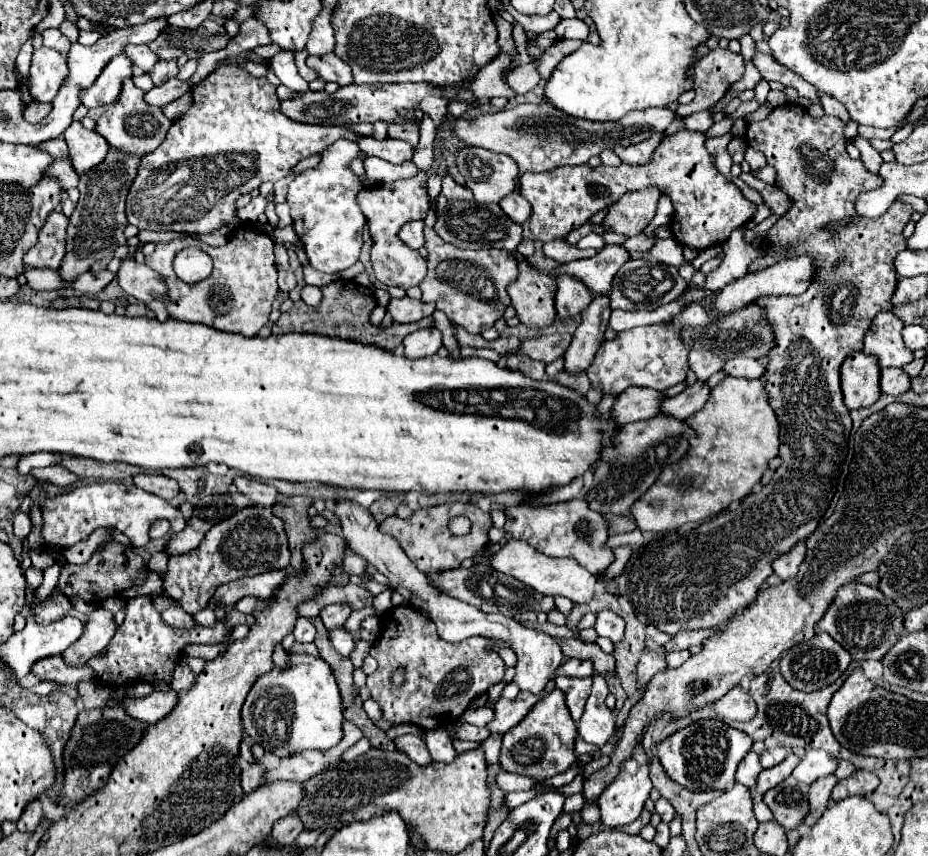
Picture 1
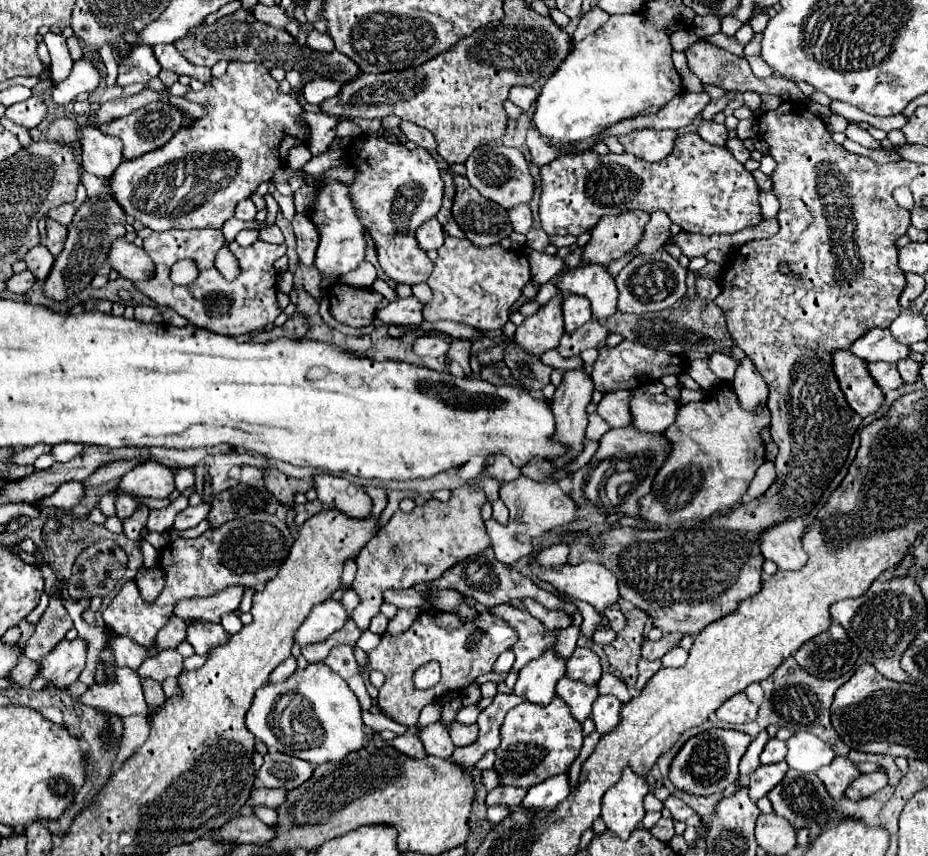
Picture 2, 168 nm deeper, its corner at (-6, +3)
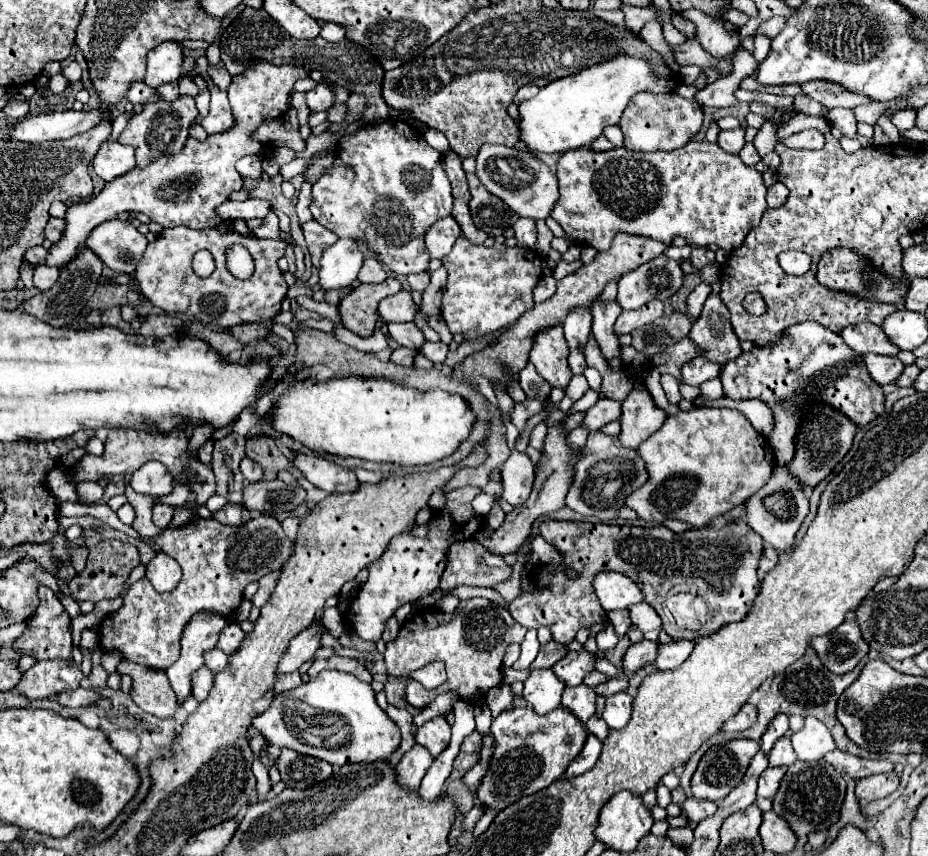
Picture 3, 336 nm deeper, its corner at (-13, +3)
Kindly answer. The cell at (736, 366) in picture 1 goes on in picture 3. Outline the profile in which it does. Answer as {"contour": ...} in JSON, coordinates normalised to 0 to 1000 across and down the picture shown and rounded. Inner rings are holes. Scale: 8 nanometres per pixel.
{"contour":[[[748,418],[735,428],[733,444],[735,444],[735,449],[754,451],[756,446],[761,446],[765,442],[772,442],[774,435],[776,435],[776,425],[763,425],[763,421]]]}

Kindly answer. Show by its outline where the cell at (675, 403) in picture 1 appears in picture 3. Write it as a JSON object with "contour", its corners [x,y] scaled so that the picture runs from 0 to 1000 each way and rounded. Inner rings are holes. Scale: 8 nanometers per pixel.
{"contour":[[[688,444],[681,458],[670,470],[670,505],[666,509],[668,519],[679,526],[688,526],[688,521],[698,509],[703,509],[703,505],[707,505],[718,491],[718,484],[707,477],[700,458],[690,458],[690,453],[692,446]]]}

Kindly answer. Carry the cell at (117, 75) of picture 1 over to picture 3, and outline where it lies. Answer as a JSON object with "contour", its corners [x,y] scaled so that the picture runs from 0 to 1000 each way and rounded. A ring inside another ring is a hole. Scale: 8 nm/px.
{"contour":[[[179,47],[159,61],[159,82],[155,96],[170,103],[177,96],[190,96],[196,89],[198,54],[190,47]]]}

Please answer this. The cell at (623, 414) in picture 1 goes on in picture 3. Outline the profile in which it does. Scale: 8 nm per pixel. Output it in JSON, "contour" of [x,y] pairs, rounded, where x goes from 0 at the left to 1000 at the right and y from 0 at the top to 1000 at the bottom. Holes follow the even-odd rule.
{"contour":[[[647,465],[638,477],[634,477],[629,481],[629,491],[627,491],[627,500],[631,502],[647,502],[651,495],[666,491],[668,488],[668,470],[657,467],[657,465]]]}

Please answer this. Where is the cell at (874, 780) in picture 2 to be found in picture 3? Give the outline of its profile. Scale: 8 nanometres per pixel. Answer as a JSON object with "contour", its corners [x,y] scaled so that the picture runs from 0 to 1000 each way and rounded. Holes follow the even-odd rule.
{"contour":[[[957,902],[957,904],[942,904],[942,907],[933,907],[927,909],[922,916],[922,930],[925,935],[948,935],[955,932],[957,928],[961,928],[970,916],[970,909],[966,902]]]}

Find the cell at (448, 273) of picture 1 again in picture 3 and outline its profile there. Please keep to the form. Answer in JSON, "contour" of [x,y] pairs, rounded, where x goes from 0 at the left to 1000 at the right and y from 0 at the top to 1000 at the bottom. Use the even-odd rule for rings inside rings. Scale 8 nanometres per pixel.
{"contour":[[[496,276],[476,308],[483,315],[483,332],[476,346],[476,371],[483,386],[487,390],[498,390],[500,397],[550,383],[565,364],[575,360],[573,339],[584,322],[584,301],[575,292],[545,290],[543,285],[524,290]]]}

